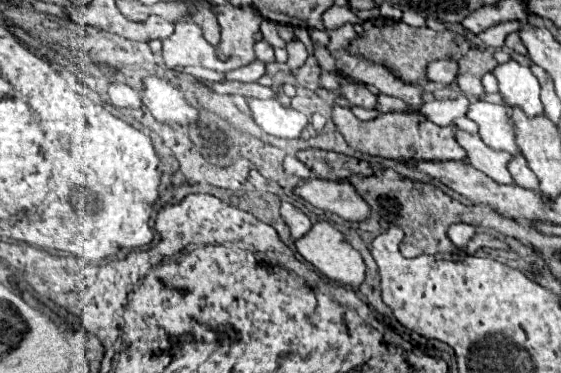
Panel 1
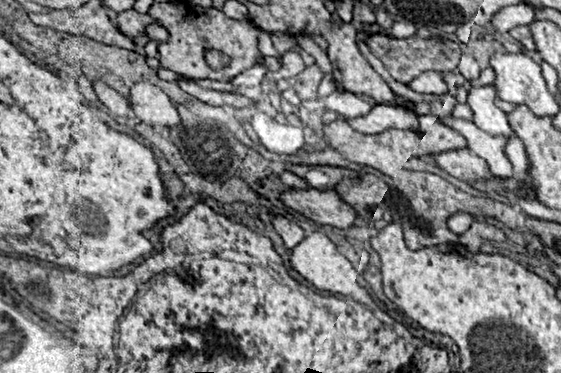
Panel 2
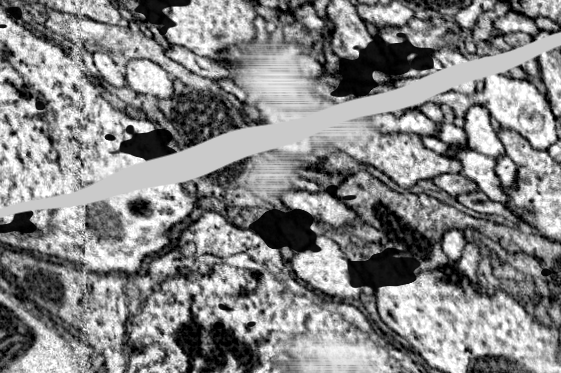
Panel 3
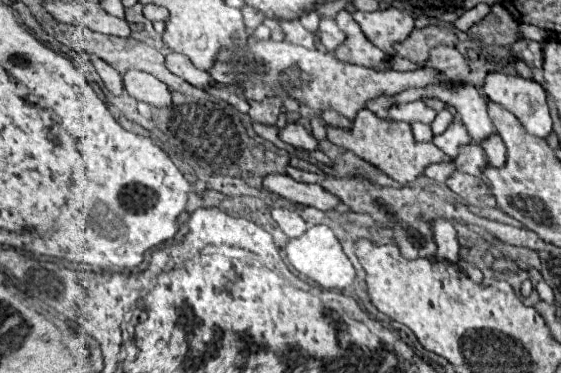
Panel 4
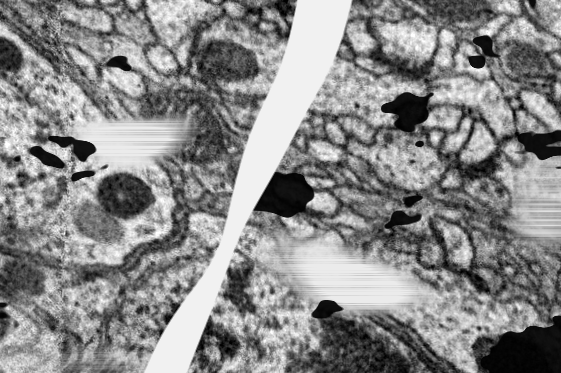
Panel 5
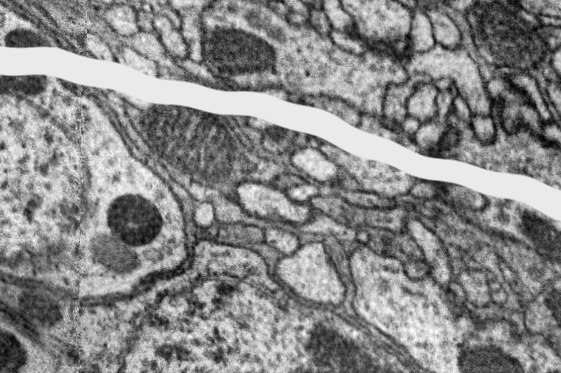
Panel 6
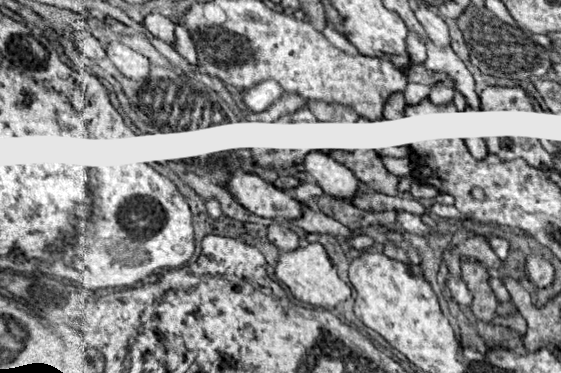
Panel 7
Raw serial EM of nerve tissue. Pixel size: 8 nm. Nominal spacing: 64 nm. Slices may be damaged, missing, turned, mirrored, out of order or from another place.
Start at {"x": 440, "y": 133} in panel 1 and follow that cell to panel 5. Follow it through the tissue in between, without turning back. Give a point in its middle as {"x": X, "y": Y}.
{"x": 403, "y": 160}

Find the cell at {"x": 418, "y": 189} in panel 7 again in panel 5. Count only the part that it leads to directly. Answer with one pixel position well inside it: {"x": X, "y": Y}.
{"x": 453, "y": 179}

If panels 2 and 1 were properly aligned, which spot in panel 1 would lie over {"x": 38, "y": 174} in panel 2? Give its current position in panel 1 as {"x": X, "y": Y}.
{"x": 42, "y": 163}

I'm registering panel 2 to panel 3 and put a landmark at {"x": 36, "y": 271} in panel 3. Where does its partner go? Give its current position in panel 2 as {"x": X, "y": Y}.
{"x": 31, "y": 278}

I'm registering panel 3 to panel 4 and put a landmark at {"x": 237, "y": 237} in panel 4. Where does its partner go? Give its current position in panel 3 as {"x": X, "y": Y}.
{"x": 241, "y": 250}

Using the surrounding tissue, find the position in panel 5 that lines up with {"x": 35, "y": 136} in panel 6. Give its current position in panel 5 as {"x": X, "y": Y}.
{"x": 24, "y": 119}

